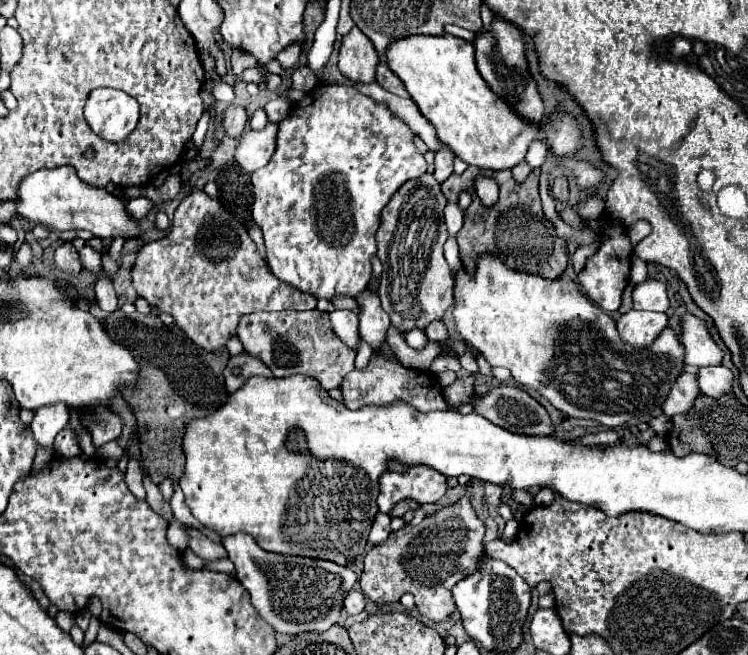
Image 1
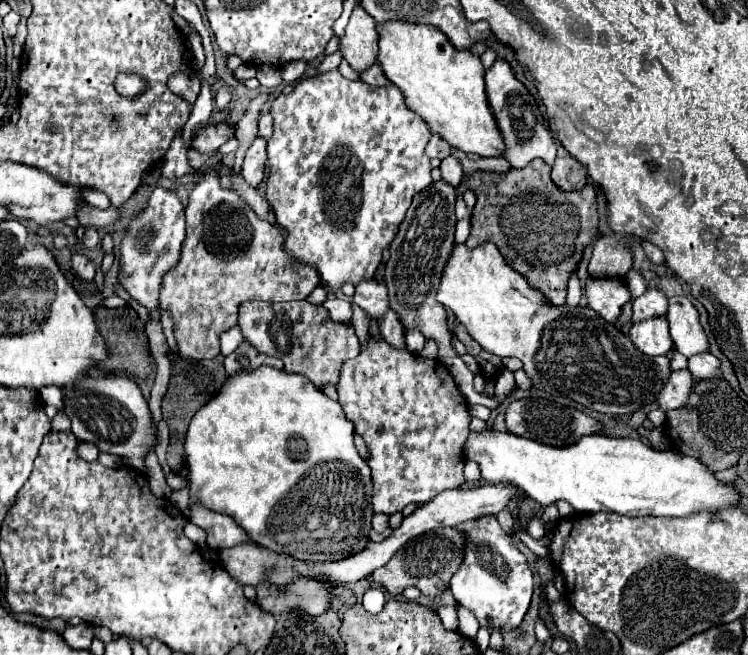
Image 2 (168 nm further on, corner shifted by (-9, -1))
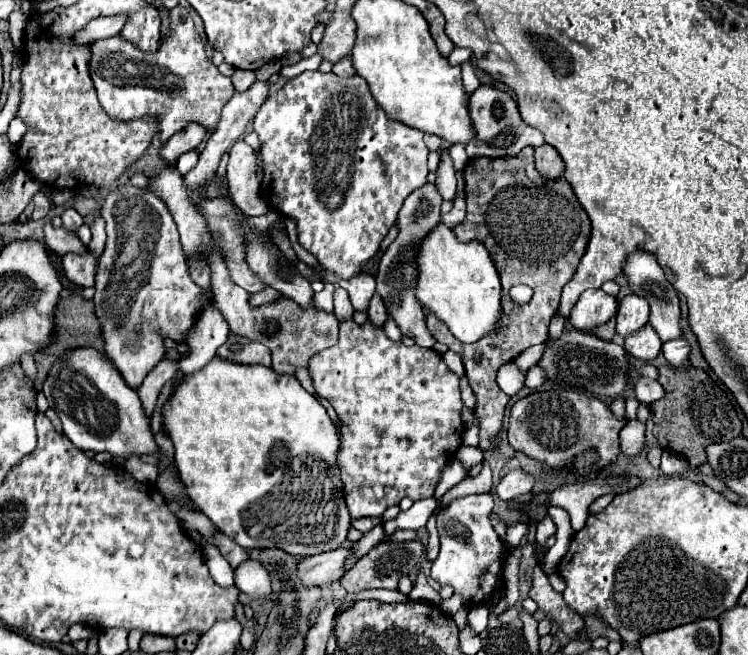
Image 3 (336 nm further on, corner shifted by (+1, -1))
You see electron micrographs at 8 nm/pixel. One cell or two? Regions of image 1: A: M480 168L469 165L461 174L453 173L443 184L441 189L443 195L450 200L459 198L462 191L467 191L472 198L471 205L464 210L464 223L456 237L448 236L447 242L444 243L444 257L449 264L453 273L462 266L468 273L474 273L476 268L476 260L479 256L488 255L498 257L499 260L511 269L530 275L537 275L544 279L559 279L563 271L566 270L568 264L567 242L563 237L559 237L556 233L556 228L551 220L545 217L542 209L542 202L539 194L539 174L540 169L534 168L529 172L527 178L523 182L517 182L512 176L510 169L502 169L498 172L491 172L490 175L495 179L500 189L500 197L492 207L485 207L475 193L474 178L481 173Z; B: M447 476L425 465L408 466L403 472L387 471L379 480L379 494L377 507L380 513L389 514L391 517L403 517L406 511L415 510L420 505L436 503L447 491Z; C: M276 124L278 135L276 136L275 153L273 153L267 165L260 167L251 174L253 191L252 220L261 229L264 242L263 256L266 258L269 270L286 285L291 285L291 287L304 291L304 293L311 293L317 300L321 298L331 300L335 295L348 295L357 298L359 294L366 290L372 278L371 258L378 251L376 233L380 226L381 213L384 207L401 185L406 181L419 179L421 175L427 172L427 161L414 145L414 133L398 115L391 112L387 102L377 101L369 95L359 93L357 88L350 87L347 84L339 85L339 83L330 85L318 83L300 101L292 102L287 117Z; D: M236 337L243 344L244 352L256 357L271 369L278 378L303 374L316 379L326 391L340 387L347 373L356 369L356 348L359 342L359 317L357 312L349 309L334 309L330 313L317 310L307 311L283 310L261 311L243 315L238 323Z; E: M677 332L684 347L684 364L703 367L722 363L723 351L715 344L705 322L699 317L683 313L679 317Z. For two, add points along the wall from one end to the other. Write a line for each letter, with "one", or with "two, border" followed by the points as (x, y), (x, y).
A: two, border (456, 237), (458, 254), (462, 265)
B: two, border (420, 504), (415, 500), (403, 499), (389, 513)
C: one
D: two, border (329, 313), (330, 326), (334, 333), (355, 350)
E: one

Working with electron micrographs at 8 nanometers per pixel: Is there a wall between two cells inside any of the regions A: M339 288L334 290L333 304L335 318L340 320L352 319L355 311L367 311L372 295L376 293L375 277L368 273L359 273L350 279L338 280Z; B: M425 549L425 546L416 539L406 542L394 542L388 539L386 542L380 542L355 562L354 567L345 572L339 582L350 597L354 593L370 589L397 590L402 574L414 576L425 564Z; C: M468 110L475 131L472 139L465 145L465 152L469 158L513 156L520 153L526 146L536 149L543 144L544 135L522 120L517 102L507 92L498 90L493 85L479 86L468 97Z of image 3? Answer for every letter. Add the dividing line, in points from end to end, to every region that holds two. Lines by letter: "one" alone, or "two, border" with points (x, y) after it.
A: two, border (340, 287), (346, 291), (349, 302), (355, 310)
B: one
C: one

